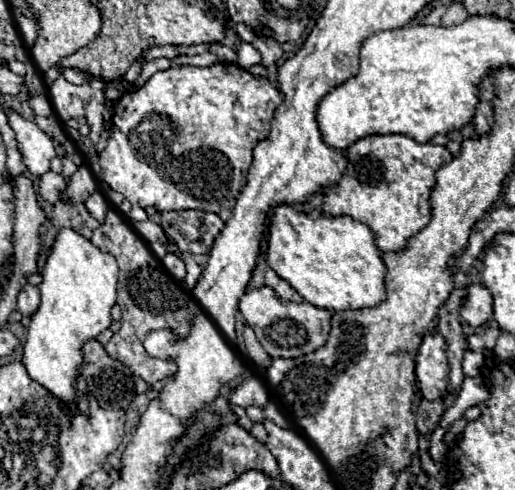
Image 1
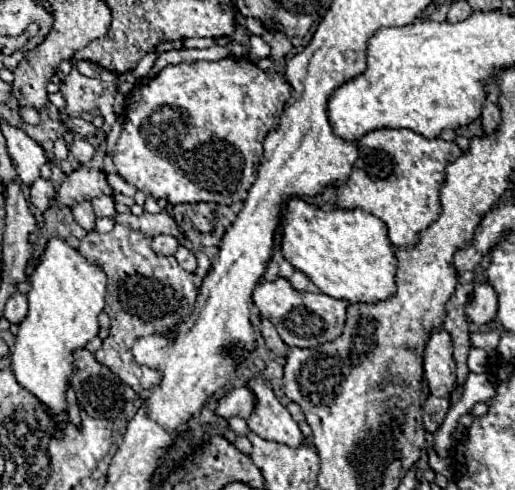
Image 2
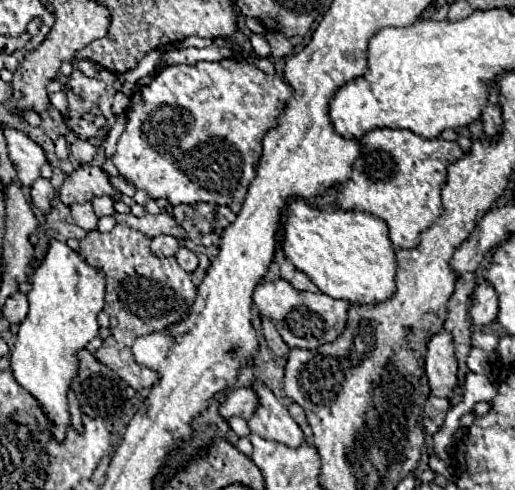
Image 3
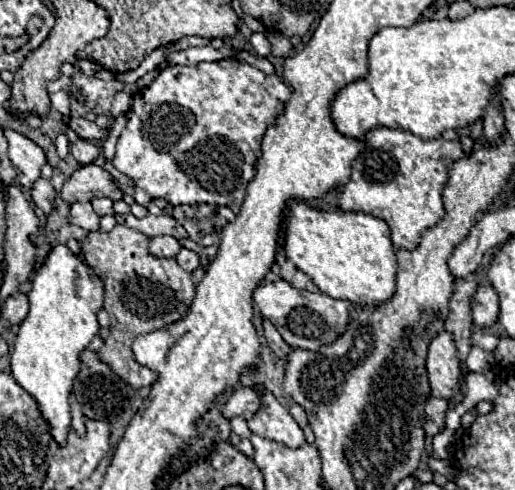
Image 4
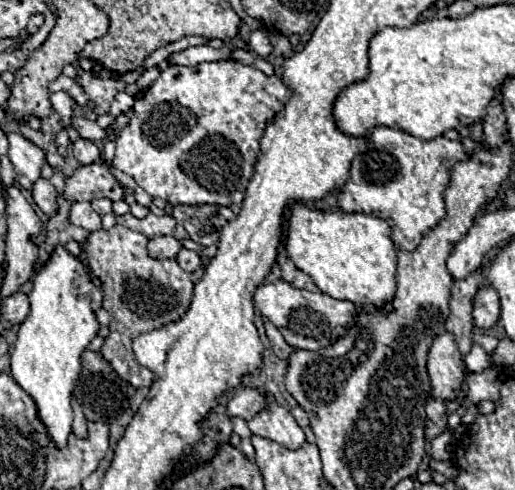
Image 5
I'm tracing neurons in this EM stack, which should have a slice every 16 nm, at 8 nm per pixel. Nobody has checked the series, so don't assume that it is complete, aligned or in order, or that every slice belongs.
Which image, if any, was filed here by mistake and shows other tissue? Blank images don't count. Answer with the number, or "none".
none

